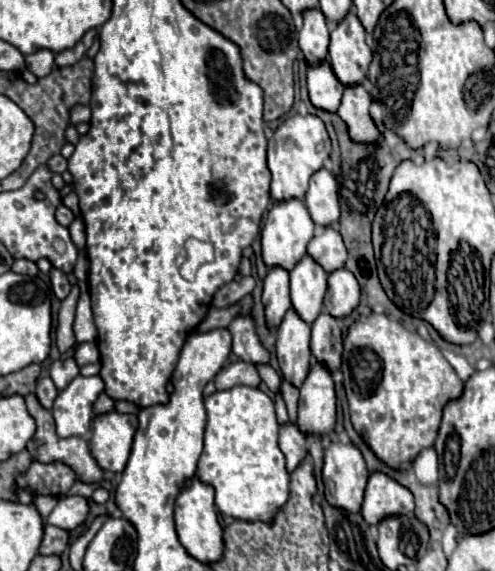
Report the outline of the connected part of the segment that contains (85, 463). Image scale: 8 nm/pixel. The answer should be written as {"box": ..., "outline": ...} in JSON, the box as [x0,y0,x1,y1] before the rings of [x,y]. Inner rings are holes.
{"box":[26,394,104,484],"outline":[[[28,394],[28,396],[26,396],[26,406],[28,406],[30,416],[32,416],[34,422],[36,422],[36,434],[32,436],[32,440],[28,442],[26,448],[28,448],[28,452],[34,456],[36,462],[44,462],[44,464],[50,464],[50,462],[62,462],[62,464],[70,466],[70,468],[76,472],[78,480],[84,482],[84,484],[98,484],[98,482],[104,480],[104,472],[98,468],[96,460],[92,458],[86,440],[82,440],[80,436],[60,438],[60,436],[56,434],[56,428],[54,428],[52,412],[46,410],[46,408],[42,408],[42,406],[38,404],[38,400],[36,400],[34,394]]]}

